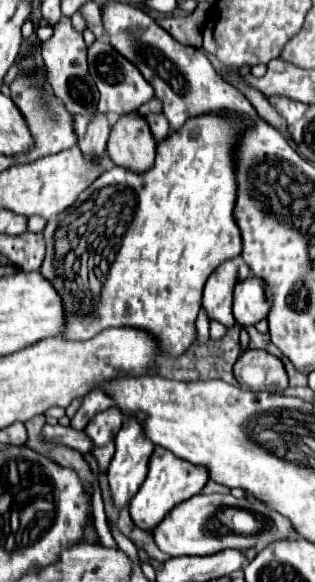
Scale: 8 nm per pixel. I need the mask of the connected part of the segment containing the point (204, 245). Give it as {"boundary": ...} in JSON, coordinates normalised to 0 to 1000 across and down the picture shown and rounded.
{"boundary":[[[679,191],[629,201],[603,201],[578,222],[540,225],[527,239],[514,239],[495,253],[495,277],[489,284],[457,294],[457,297],[425,297],[394,287],[356,287],[349,294],[324,297],[273,328],[254,332],[241,349],[197,363],[178,376],[152,380],[140,393],[140,411],[146,411],[146,445],[127,459],[127,469],[165,483],[184,503],[197,503],[203,527],[210,527],[210,569],[197,579],[216,582],[286,582],[311,576],[317,569],[343,562],[444,562],[476,569],[489,579],[508,582],[508,603],[533,607],[546,613],[578,610],[610,586],[622,582],[622,541],[641,524],[641,497],[654,479],[686,466],[686,459],[724,445],[743,445],[762,438],[768,428],[768,411],[762,411],[762,393],[743,380],[743,352],[749,352],[749,284],[743,284],[743,256],[756,253],[756,239],[775,222],[787,222],[800,211],[800,201],[762,191]]]}

